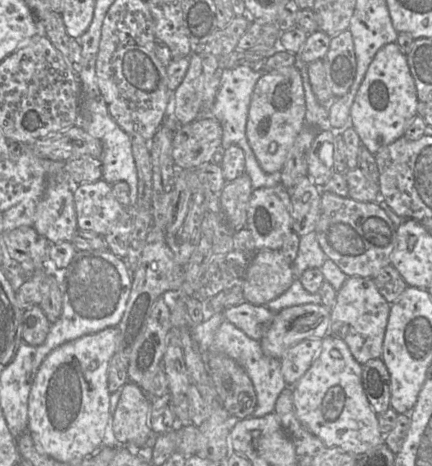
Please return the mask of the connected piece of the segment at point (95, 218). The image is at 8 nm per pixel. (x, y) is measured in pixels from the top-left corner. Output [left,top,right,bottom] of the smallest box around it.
[73,179,127,235]

